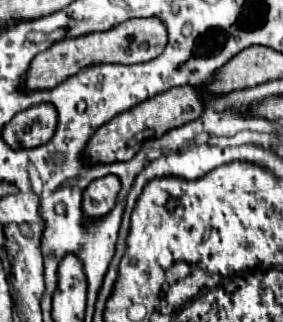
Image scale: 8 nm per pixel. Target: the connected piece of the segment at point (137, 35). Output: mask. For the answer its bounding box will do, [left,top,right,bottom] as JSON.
[26,17,166,89]

